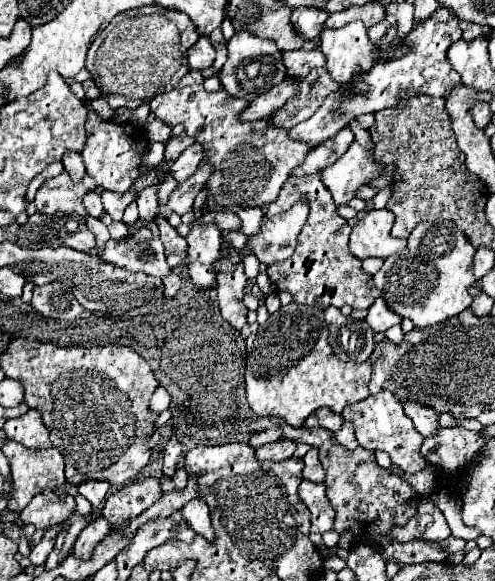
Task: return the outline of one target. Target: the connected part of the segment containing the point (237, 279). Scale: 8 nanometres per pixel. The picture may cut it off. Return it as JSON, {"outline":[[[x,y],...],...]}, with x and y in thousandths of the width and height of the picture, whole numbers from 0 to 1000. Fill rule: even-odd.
{"outline":[[[467,434],[471,451],[479,451],[479,465],[471,472],[438,472],[438,506],[442,506],[442,530],[455,554],[463,554],[475,568],[487,568],[499,554],[499,530],[491,527],[499,475],[491,458],[483,454],[483,441]]]}

